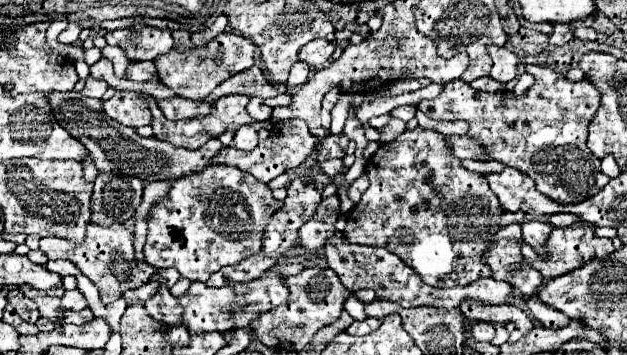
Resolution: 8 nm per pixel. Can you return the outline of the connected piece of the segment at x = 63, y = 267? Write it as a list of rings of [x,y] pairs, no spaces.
[[[59,259],[59,261],[47,261],[45,265],[49,271],[53,273],[59,273],[59,275],[73,275],[77,281],[85,275],[81,275],[81,271],[71,263],[71,261],[65,261],[65,259]]]

